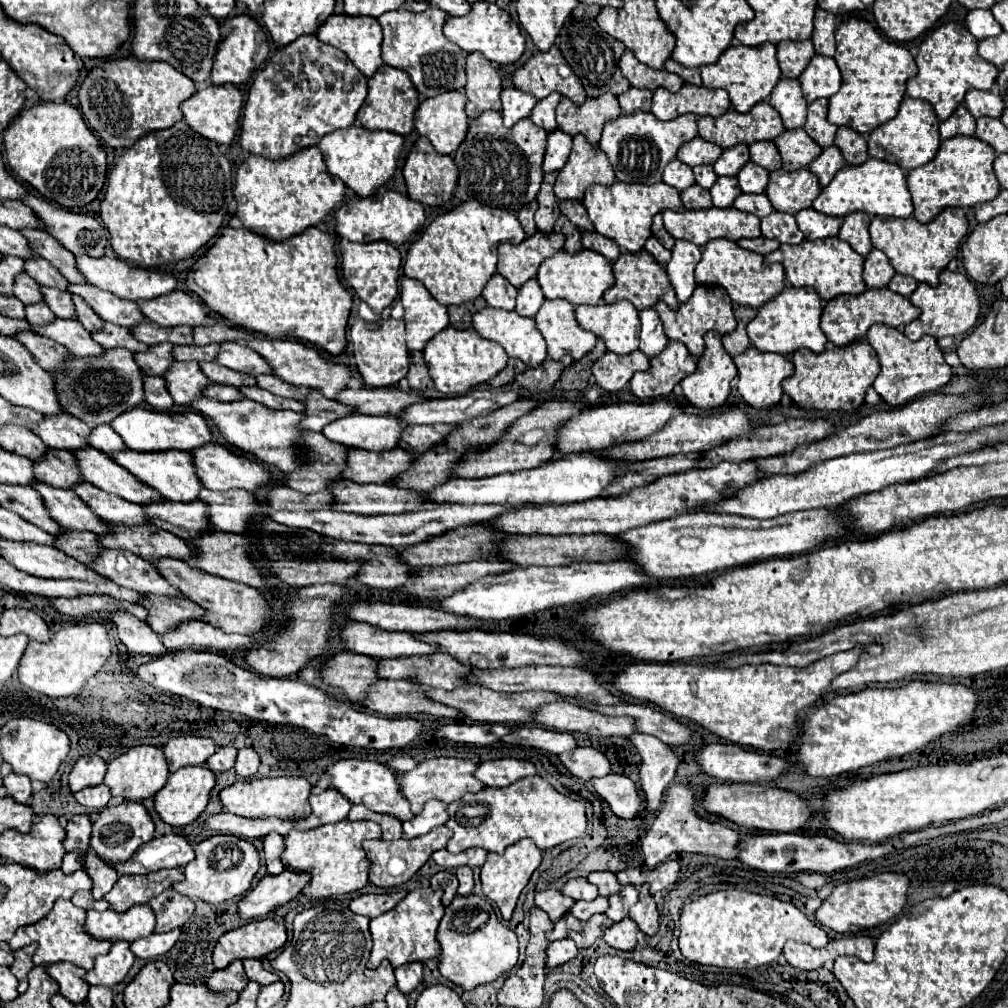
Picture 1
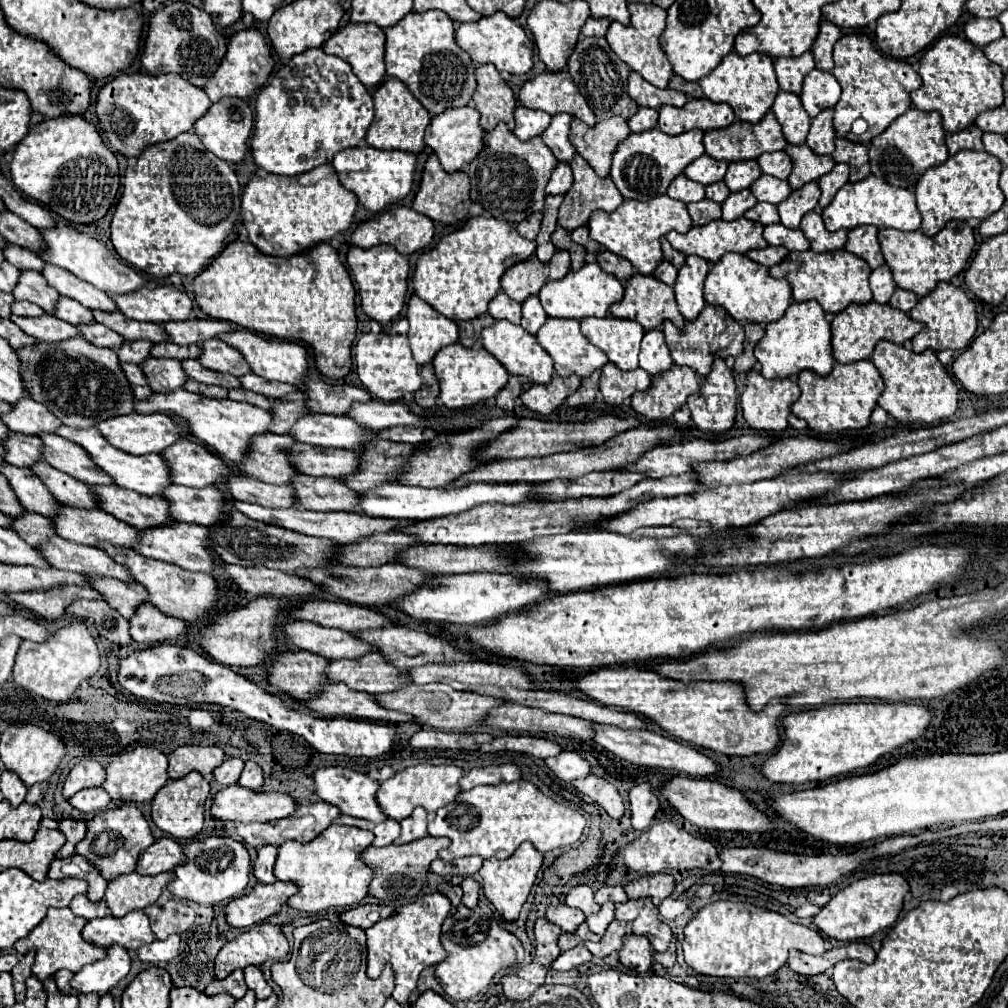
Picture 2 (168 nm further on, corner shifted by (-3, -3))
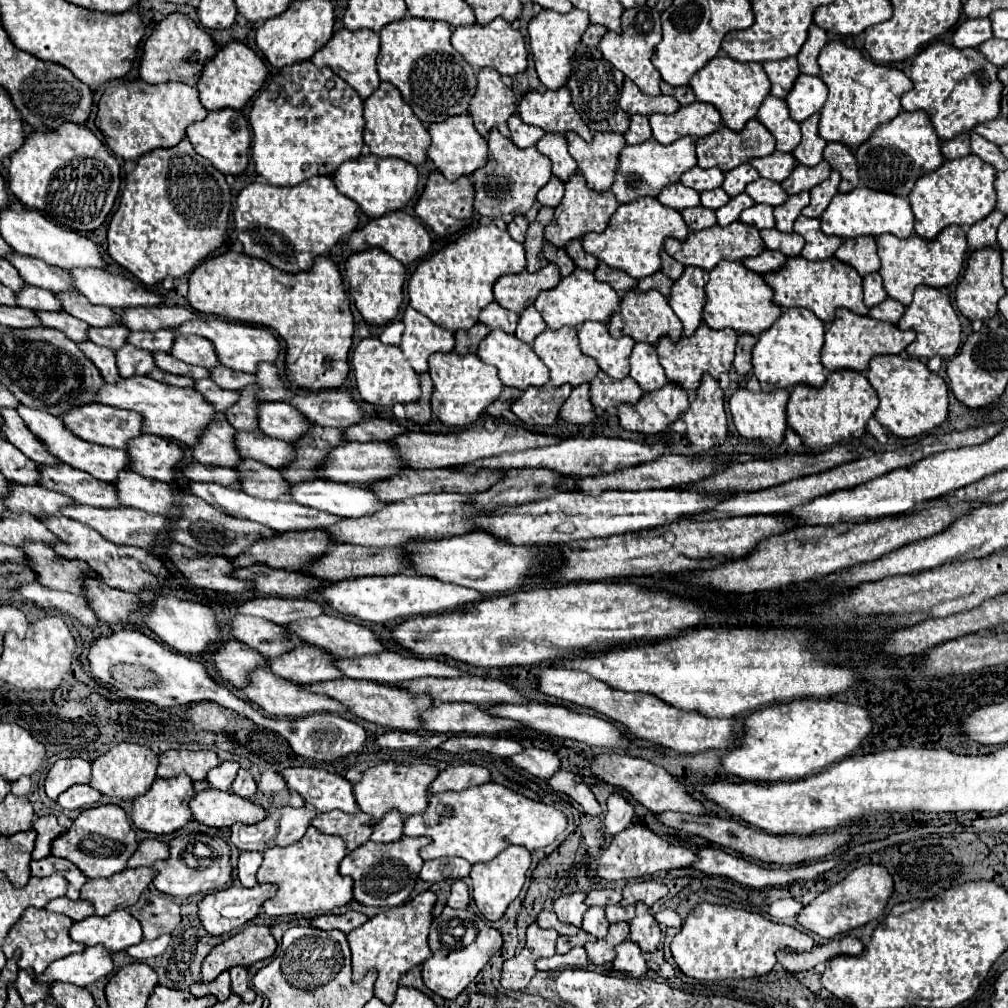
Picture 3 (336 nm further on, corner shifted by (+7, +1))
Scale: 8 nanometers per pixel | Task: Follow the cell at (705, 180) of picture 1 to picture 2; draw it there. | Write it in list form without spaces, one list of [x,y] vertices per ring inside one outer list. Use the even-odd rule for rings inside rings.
[[[715,181],[715,183],[705,187],[705,195],[707,195],[707,199],[723,203],[727,199],[727,195],[729,195],[729,189],[727,189],[727,185],[723,181]]]

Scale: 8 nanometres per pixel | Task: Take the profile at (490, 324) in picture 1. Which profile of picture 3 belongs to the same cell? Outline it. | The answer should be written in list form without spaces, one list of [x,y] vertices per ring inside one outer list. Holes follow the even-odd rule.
[[[491,331],[481,341],[477,355],[483,363],[497,367],[505,387],[515,387],[519,391],[525,391],[527,387],[543,387],[549,381],[549,369],[541,363],[541,359],[537,359],[533,347],[527,343],[521,343],[515,335],[505,335],[503,331]]]

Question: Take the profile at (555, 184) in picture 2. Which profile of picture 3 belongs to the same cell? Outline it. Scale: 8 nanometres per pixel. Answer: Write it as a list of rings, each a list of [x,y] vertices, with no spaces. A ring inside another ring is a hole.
[[[555,177],[539,191],[539,195],[537,195],[537,201],[541,203],[541,205],[545,205],[545,207],[557,207],[559,203],[561,203],[561,199],[563,199],[563,183],[561,181],[557,181]]]

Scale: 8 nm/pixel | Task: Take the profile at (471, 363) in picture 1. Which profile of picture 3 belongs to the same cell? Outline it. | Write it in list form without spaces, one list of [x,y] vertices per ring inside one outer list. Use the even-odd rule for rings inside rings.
[[[457,353],[431,355],[429,375],[433,379],[431,409],[437,415],[437,419],[449,427],[463,427],[475,423],[487,409],[487,405],[497,401],[503,391],[503,383],[497,375],[497,369],[477,359],[477,355],[465,355],[465,357]]]

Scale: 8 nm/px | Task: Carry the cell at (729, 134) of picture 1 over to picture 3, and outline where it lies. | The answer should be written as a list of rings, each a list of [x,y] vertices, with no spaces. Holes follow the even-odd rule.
[[[751,119],[743,131],[735,133],[735,131],[729,131],[727,127],[721,127],[719,131],[707,135],[707,137],[701,137],[697,139],[697,159],[699,159],[699,167],[701,169],[711,169],[711,167],[717,167],[721,169],[723,173],[747,163],[749,159],[753,157],[767,157],[775,151],[775,137],[757,121],[757,119]]]

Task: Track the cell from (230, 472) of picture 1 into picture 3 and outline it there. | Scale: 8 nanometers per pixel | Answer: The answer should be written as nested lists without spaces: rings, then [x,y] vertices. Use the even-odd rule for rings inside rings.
[[[139,435],[129,441],[129,469],[157,481],[175,481],[177,467],[183,463],[179,445],[157,435]]]

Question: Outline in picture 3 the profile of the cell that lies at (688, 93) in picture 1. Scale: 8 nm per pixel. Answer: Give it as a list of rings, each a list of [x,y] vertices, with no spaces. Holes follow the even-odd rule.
[[[699,101],[679,107],[673,115],[651,115],[649,121],[653,127],[653,139],[661,145],[669,145],[685,135],[705,137],[723,125],[719,111],[713,105]]]

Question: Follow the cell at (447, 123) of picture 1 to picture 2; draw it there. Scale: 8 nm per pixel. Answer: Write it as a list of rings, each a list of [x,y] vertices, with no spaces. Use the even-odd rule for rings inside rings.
[[[465,105],[465,107],[449,107],[447,111],[431,117],[425,129],[425,143],[437,153],[441,167],[451,173],[465,169],[467,163],[483,149],[483,129],[479,125],[479,113]]]

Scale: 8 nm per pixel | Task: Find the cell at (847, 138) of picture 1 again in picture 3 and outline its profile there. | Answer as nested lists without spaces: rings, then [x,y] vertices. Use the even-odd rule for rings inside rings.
[[[827,143],[825,151],[823,151],[823,157],[831,165],[831,169],[841,175],[841,185],[839,185],[841,193],[849,193],[849,191],[853,191],[859,185],[857,161],[855,161],[853,153],[845,145]]]

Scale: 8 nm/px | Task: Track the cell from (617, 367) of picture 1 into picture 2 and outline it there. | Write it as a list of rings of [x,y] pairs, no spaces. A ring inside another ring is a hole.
[[[607,363],[601,369],[599,377],[599,391],[605,399],[605,403],[619,405],[623,399],[631,397],[635,391],[643,391],[651,385],[651,375],[643,371],[641,367],[633,371],[621,371],[615,367],[615,363]]]

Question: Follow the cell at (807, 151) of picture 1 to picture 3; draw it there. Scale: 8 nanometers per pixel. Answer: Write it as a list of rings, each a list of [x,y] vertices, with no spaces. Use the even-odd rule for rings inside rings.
[[[821,161],[817,167],[801,167],[797,163],[797,167],[793,169],[793,175],[789,179],[785,179],[785,183],[781,183],[781,187],[789,195],[797,195],[801,191],[809,191],[815,185],[823,183],[825,179],[829,179],[829,175],[831,175],[831,167],[825,161]]]

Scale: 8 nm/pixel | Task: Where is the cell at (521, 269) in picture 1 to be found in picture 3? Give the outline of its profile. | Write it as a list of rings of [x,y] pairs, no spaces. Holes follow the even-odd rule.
[[[549,263],[537,273],[523,271],[521,275],[505,275],[495,283],[495,301],[501,307],[515,311],[519,315],[529,305],[535,303],[541,291],[549,291],[557,287],[559,281],[561,281],[561,275],[557,271],[557,265],[553,263]]]

